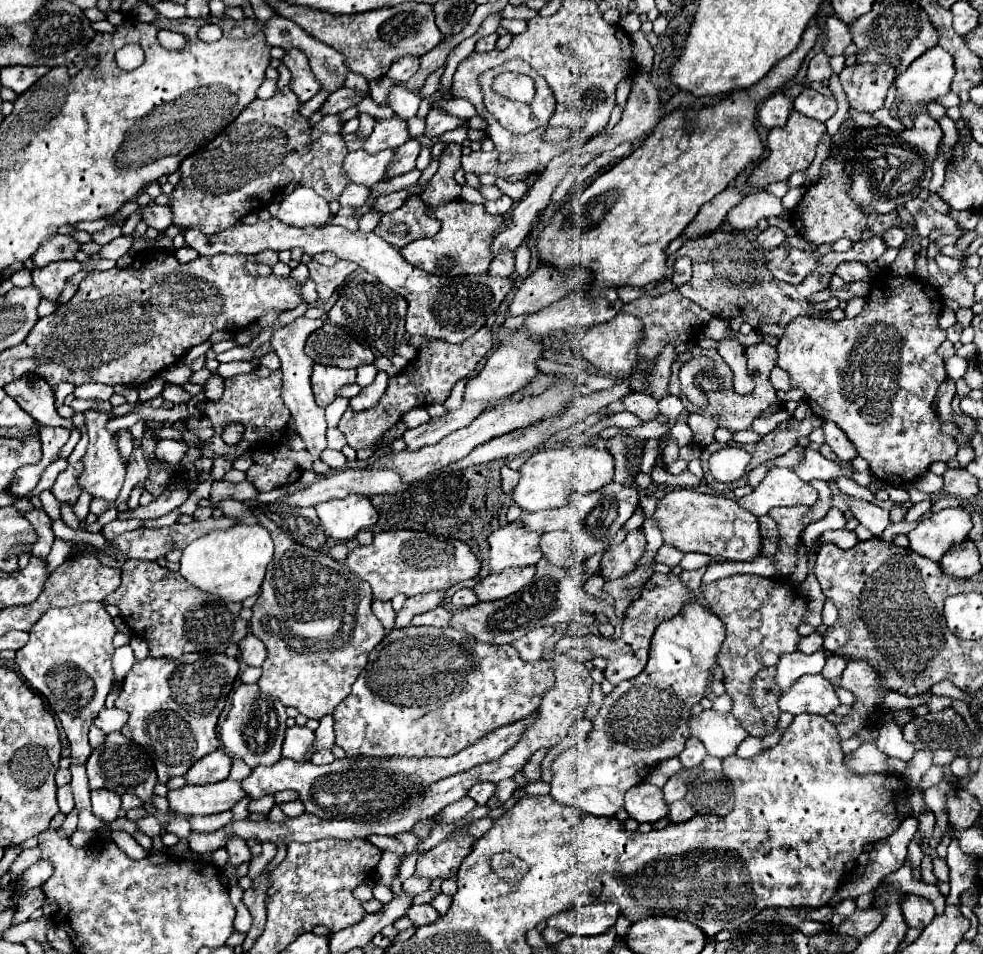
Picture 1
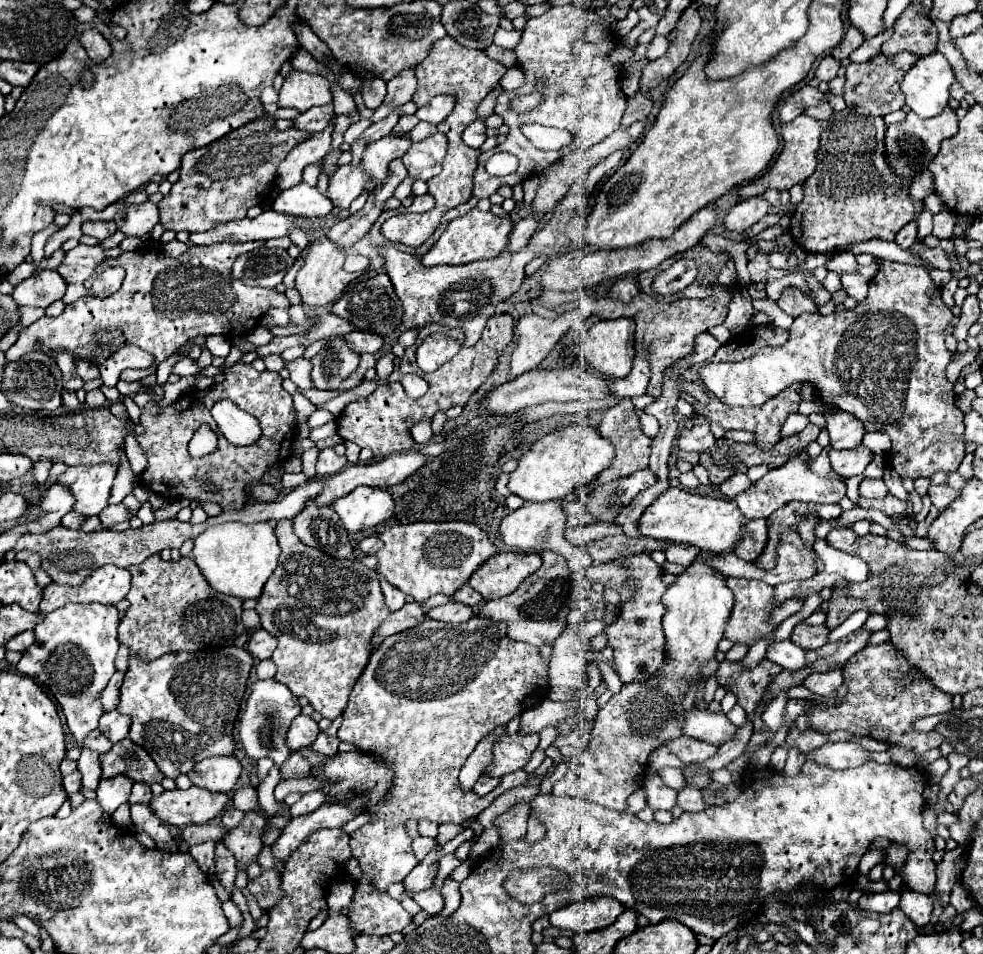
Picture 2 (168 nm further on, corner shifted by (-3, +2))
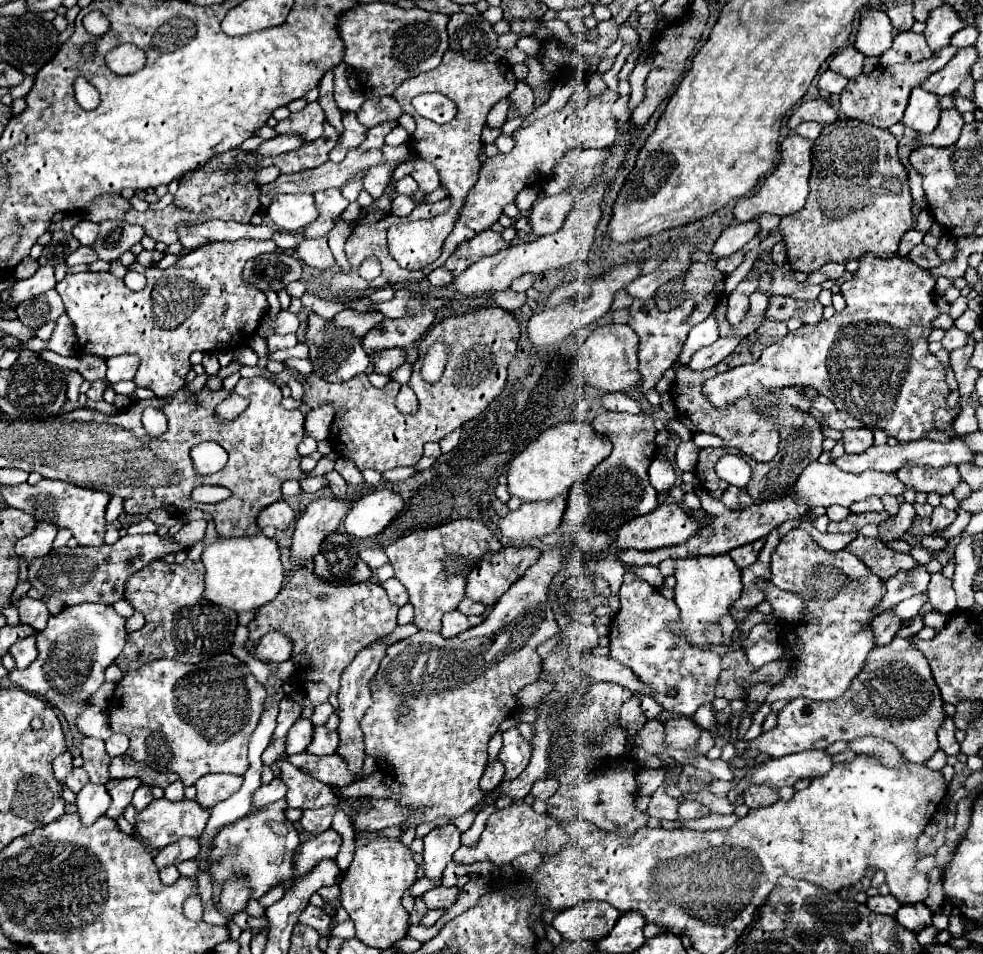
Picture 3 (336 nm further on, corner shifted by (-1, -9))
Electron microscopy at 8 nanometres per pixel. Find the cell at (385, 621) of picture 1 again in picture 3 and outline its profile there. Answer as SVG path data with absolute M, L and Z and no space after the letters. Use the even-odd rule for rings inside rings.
M390 578L390 580L386 580L386 582L382 584L382 588L386 590L386 594L388 594L388 598L392 600L392 604L396 604L396 606L408 604L408 592L406 592L406 588L404 588L398 580Z

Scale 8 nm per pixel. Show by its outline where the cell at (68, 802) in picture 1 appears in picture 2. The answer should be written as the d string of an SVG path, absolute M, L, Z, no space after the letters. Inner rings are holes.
M78 769L64 777L64 789L68 791L68 795L80 791L80 787L82 787L82 785L80 785L80 771L78 771Z

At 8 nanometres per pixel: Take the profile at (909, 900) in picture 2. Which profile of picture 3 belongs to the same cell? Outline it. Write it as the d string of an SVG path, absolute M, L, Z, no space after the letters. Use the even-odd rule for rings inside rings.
M918 902L918 904L904 904L898 912L896 912L896 920L908 928L910 932L920 932L922 928L932 924L932 910Z

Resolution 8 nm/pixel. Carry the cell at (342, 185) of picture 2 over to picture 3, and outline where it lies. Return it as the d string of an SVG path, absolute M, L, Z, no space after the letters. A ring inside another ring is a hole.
M328 188L324 192L316 192L314 194L314 200L316 200L316 208L320 212L320 218L312 224L308 224L308 228L304 228L304 236L306 238L320 238L320 236L326 236L334 224L336 224L336 218L348 208L348 200L342 196L340 188Z

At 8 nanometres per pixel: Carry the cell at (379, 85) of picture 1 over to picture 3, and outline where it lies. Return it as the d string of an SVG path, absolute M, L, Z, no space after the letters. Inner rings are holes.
M350 150L348 156L338 164L324 162L322 166L312 168L312 170L304 170L304 172L296 172L296 174L280 174L278 180L274 180L272 184L260 186L262 208L268 208L278 194L304 194L304 192L314 194L318 190L326 190L326 188L334 188L334 186L340 188L356 172L360 172L368 166L380 164L380 162L382 162L380 150L368 150L368 152Z

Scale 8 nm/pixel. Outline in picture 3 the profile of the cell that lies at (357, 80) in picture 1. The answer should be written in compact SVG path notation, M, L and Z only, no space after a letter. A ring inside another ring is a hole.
M380 96L380 98L368 98L362 108L358 110L358 120L362 126L372 128L378 126L380 122L394 120L402 114L400 106L392 96Z

